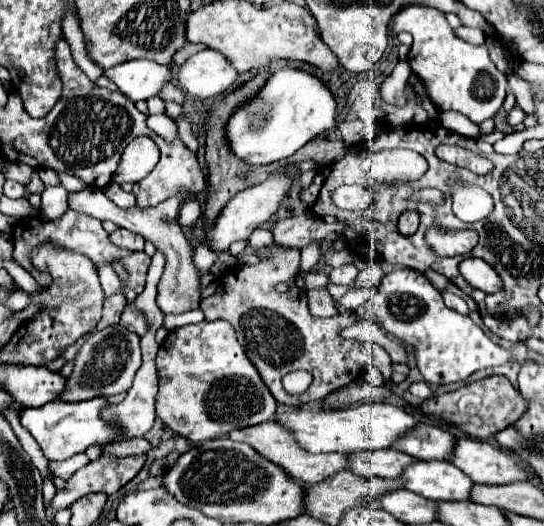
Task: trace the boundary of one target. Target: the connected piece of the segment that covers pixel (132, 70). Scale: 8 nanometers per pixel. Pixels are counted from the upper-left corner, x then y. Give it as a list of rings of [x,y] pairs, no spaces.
[[[147,59],[119,63],[103,71],[103,77],[113,81],[117,89],[131,101],[145,101],[147,97],[157,95],[165,81],[171,81],[167,65],[159,65]]]

